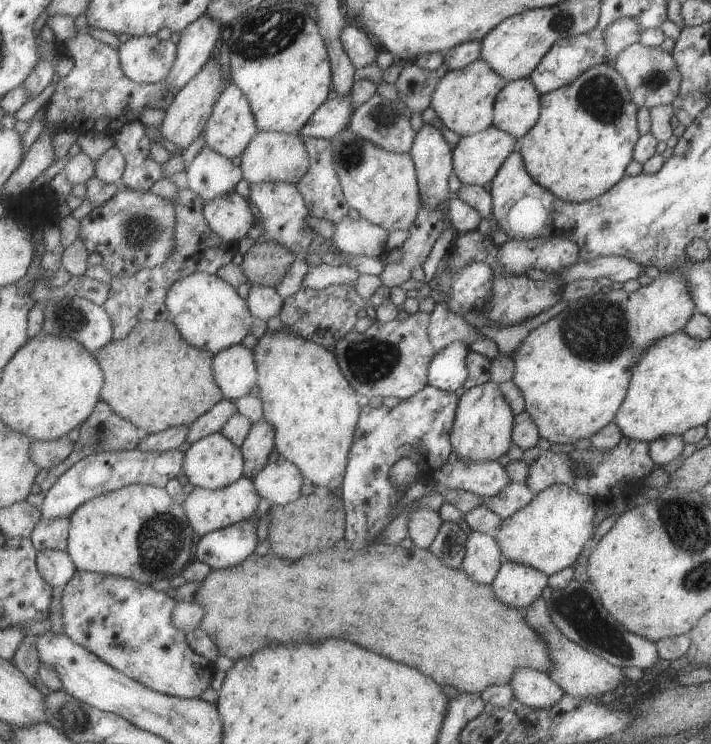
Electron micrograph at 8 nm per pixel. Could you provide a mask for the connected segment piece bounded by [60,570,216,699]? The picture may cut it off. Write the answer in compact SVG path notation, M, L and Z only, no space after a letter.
M78 570L64 586L60 600L64 634L93 651L113 668L153 690L181 698L199 698L201 692L211 686L215 663L189 646L188 633L173 624L172 616L177 603L165 592L154 590L134 578Z

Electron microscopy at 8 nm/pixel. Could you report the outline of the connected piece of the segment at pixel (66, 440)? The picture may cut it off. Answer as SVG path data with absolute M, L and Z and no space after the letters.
M67 435L53 440L33 440L31 446L32 459L41 468L56 467L71 456L75 450L73 443Z

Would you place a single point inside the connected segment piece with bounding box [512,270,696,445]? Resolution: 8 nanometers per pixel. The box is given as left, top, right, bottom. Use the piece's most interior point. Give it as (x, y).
(573, 371)

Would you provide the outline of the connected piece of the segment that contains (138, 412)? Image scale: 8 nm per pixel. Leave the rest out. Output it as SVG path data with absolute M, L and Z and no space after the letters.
M171 318L164 321L141 321L125 338L114 338L98 350L96 357L106 378L102 400L108 402L121 418L145 429L148 434L163 432L169 427L191 426L202 414L208 413L219 401L224 400L223 391L214 374L216 354L193 346Z

